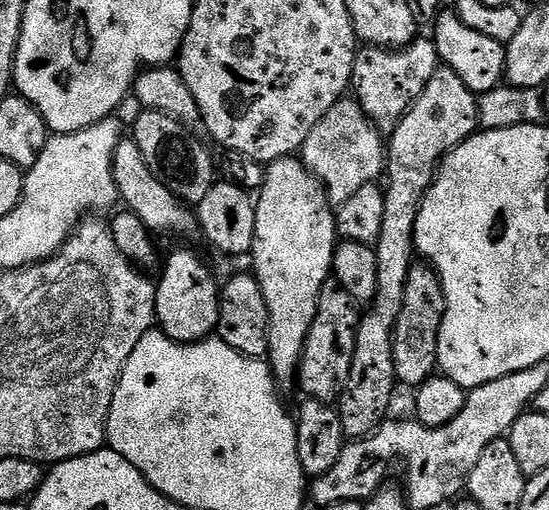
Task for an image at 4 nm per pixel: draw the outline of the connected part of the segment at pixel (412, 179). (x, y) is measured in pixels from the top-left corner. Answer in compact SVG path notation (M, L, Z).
M439 67L432 75L432 79L428 79L428 83L422 94L416 99L416 103L412 103L412 107L400 119L400 123L394 128L393 133L389 134L388 156L384 170L384 192L386 194L384 224L380 227L380 239L376 246L376 269L380 274L380 279L373 302L367 308L371 309L367 313L365 310L361 314L356 331L356 351L352 355L348 383L342 389L342 395L336 402L340 423L344 427L347 438L367 437L383 421L387 420L389 413L386 412L390 409L390 400L394 397L394 385L396 386L392 339L394 338L396 319L400 315L400 307L404 307L404 287L408 279L408 271L416 260L414 247L416 215L422 206L423 196L434 184L442 158L452 152L461 141L466 141L469 137L474 136L479 129L478 97L468 87L464 87L464 79L460 79L460 75L456 75L448 68Z

